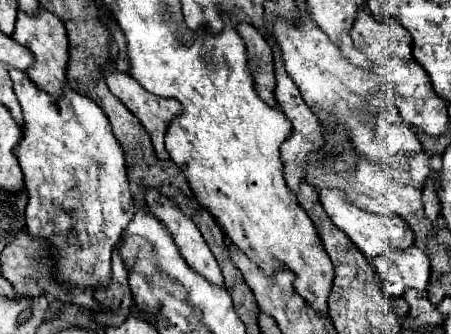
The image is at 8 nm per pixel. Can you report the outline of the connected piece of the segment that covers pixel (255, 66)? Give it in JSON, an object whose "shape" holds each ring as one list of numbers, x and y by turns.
{"shape":[[238,24,236,26,240,38,244,40,246,54,248,54,248,68,254,78,254,88,260,94,260,98,268,104,278,108,278,102,274,98,274,64,272,64,272,48,262,36,262,32,250,24]]}

